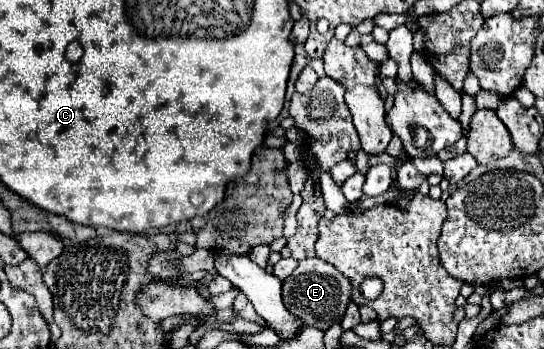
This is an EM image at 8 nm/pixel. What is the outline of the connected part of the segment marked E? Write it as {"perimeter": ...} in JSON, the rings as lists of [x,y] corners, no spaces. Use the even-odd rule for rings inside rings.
{"perimeter":[[[320,257],[304,259],[298,263],[296,271],[288,279],[284,279],[282,299],[286,309],[292,315],[296,315],[300,321],[326,331],[328,327],[340,323],[340,319],[344,317],[344,311],[352,299],[352,281],[340,275],[336,267],[332,267],[330,263],[324,263],[324,259]]]}

